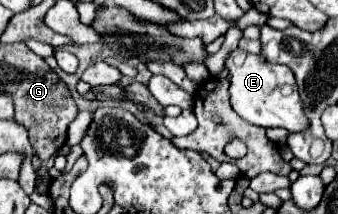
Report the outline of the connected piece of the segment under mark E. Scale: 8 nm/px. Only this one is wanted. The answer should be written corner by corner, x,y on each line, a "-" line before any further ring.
236,49
226,59
226,69
230,71
230,103
242,119
264,129
282,127
288,133
306,131
308,117
304,115
296,79
288,67
268,63
262,55
252,55

